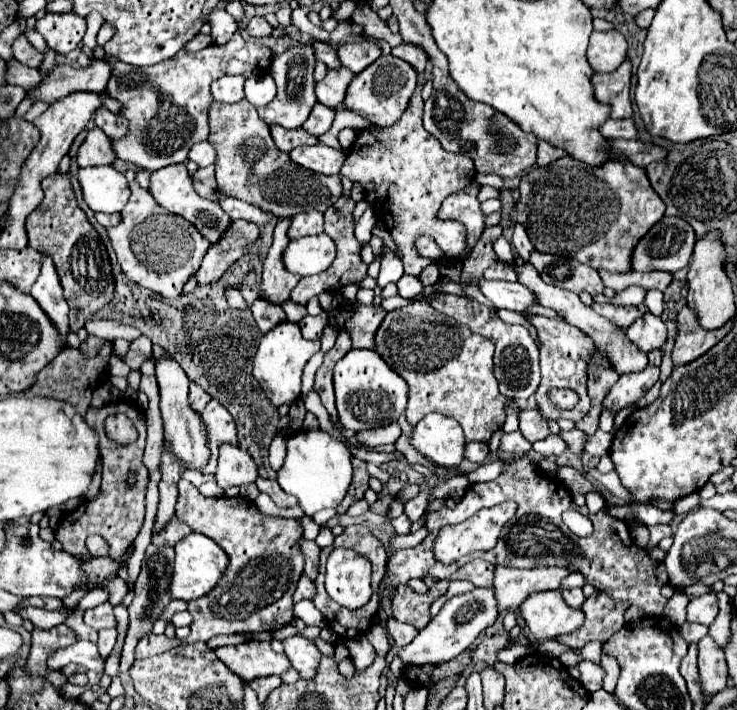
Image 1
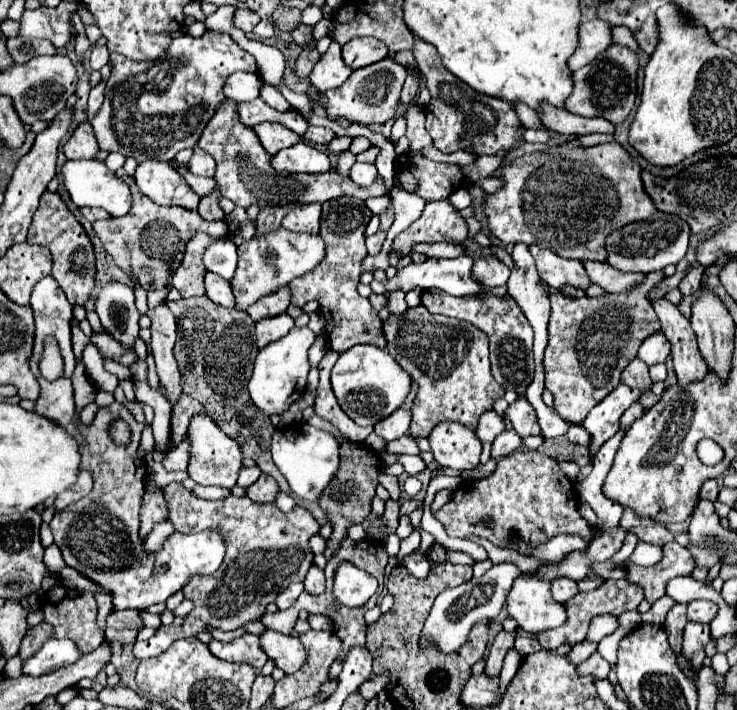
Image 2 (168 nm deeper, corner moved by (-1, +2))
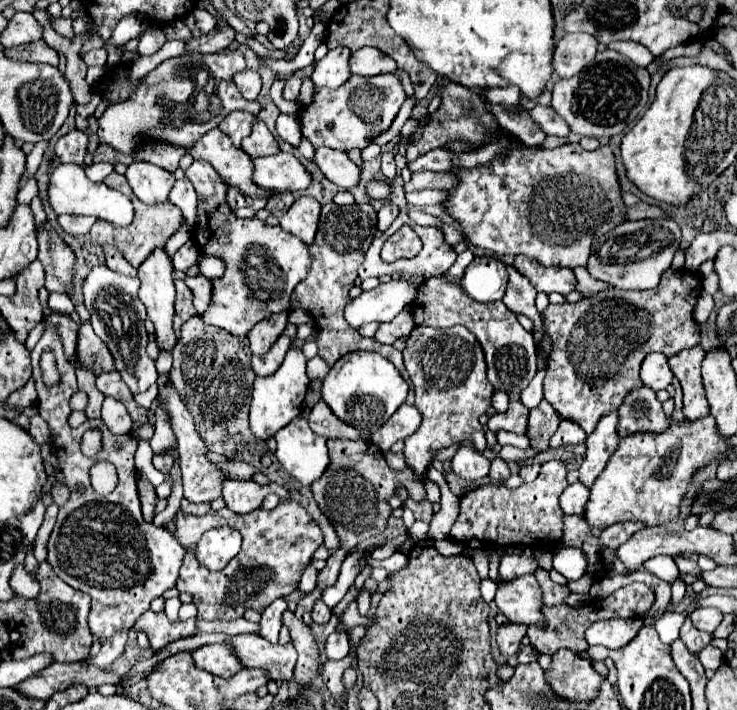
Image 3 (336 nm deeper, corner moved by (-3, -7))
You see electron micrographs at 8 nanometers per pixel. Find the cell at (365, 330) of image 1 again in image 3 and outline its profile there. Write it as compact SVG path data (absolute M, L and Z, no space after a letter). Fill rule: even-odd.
M330 202L330 204L322 206L316 238L308 246L314 262L310 264L306 280L302 280L292 294L292 308L308 310L316 318L318 356L324 358L330 366L348 352L374 350L374 352L384 354L388 360L392 360L402 376L408 376L400 352L398 352L398 356L394 356L392 346L382 346L374 338L360 336L358 330L350 328L350 324L346 324L346 320L342 316L346 302L350 300L348 292L358 276L356 272L358 272L360 264L364 262L364 252L368 250L368 246L374 240L374 232L376 232L376 210L370 204L336 206L334 202ZM390 352L392 352L392 356L390 356Z

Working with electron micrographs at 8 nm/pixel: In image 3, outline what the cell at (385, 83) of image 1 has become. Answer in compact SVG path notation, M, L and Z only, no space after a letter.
M380 74L374 78L350 76L342 88L314 88L312 102L304 104L298 112L302 136L310 140L314 148L326 146L344 152L352 148L366 148L372 138L390 128L404 100L406 94L396 74Z

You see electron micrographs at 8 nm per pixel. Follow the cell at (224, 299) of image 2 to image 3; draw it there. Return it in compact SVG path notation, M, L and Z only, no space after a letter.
M186 276L184 278L186 286L192 290L192 304L198 310L198 314L202 314L206 310L206 304L210 304L210 280L204 276Z

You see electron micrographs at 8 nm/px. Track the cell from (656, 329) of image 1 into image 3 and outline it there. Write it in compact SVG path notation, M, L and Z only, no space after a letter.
M650 354L644 358L642 368L640 368L640 378L644 382L644 386L652 388L654 392L668 388L668 384L672 382L672 370L668 366L668 358L664 354Z

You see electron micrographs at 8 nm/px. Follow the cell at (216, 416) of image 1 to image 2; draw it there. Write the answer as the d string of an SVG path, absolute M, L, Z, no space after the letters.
M184 437L182 439L182 443L180 445L176 445L168 455L168 459L164 461L164 467L168 469L168 471L186 471L188 469L188 465L190 465L190 447L188 447L188 437Z

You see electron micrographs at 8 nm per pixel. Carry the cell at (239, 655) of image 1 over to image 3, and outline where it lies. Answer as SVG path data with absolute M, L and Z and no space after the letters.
M224 644L202 646L202 648L194 650L190 656L192 656L196 668L210 672L214 676L220 676L220 678L230 678L238 670L242 670L242 664L238 664L238 658Z

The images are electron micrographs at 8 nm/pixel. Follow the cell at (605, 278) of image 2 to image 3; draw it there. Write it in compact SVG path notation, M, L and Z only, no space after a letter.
M584 266L574 268L574 276L576 276L576 292L580 292L582 296L594 296L598 292L602 292L604 288L608 288L608 284L602 284L600 280L594 280Z

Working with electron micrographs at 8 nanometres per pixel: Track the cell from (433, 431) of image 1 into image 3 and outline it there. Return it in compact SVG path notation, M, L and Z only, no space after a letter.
M464 446L450 460L450 468L454 470L456 476L460 476L464 480L482 480L488 476L490 460Z

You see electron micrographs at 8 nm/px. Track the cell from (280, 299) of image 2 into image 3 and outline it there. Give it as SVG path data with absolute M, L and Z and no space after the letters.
M280 312L278 316L270 316L270 318L258 322L248 334L250 352L254 356L266 354L272 348L272 344L278 340L278 336L284 332L286 324L288 324L288 314L286 312Z

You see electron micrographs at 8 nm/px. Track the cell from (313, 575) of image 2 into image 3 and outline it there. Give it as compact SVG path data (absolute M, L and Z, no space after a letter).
M318 600L318 602L316 602L316 606L314 606L314 610L312 610L312 620L314 620L316 624L324 626L324 624L330 620L330 616L332 616L330 608L328 608L322 600Z

